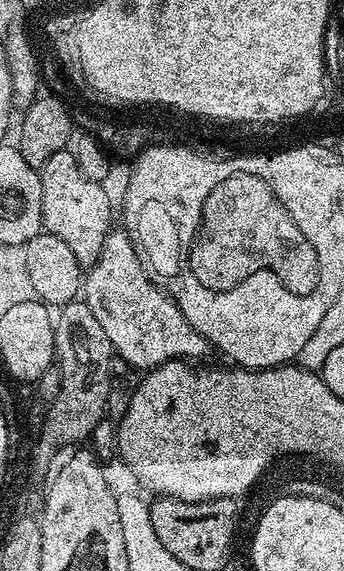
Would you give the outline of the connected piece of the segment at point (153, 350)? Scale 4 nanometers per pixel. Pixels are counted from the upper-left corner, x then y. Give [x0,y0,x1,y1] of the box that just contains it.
[83,229,209,371]

